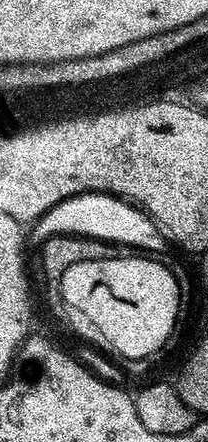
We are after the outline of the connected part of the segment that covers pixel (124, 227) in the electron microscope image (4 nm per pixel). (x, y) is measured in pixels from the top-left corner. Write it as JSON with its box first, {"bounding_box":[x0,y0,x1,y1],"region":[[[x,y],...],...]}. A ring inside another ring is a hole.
{"bounding_box":[31,194,166,252],"region":[[[75,194],[73,198],[63,198],[41,218],[37,218],[31,230],[36,244],[42,244],[56,234],[78,234],[83,238],[101,238],[107,242],[132,246],[137,252],[156,252],[152,250],[166,246],[166,239],[156,223],[139,206],[115,194]]]}

